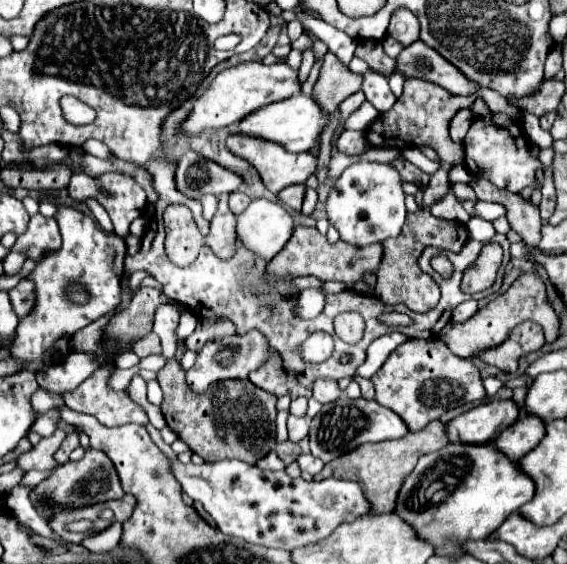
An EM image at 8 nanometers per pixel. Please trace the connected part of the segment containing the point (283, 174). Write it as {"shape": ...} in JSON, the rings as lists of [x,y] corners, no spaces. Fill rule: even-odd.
{"shape":[[[231,134],[227,138],[227,150],[243,160],[247,160],[261,176],[263,184],[267,190],[271,190],[273,194],[279,194],[283,188],[293,186],[293,184],[305,184],[305,180],[309,178],[309,174],[313,174],[317,170],[317,160],[313,154],[309,152],[287,152],[283,146],[267,142],[267,140],[259,140],[259,138],[249,138],[249,136],[241,136],[241,134]]]}

